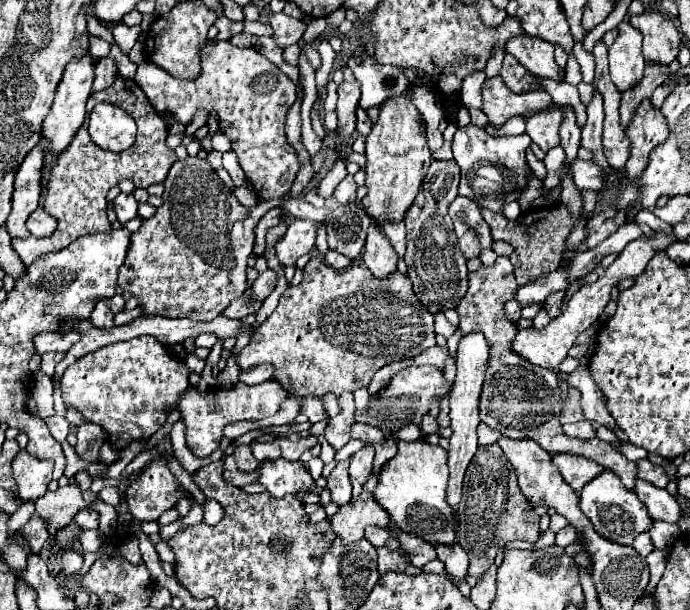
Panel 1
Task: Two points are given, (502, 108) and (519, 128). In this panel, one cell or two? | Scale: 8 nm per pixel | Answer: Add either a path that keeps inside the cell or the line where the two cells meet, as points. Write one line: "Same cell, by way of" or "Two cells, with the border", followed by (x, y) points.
Two cells, with the border (489, 123), (492, 124), (494, 128), (500, 129), (510, 118), (515, 116), (523, 117)

